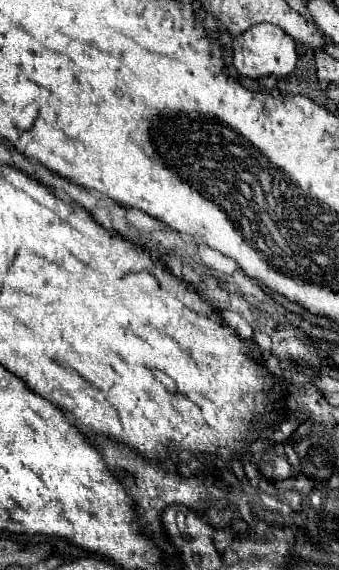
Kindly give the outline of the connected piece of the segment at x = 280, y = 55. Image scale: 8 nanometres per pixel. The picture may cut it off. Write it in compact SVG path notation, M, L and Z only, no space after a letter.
M259 23L233 39L233 65L243 77L249 79L261 79L265 75L285 77L295 69L295 63L297 63L295 41L289 35L285 35L285 31L281 31L281 27L277 25Z

